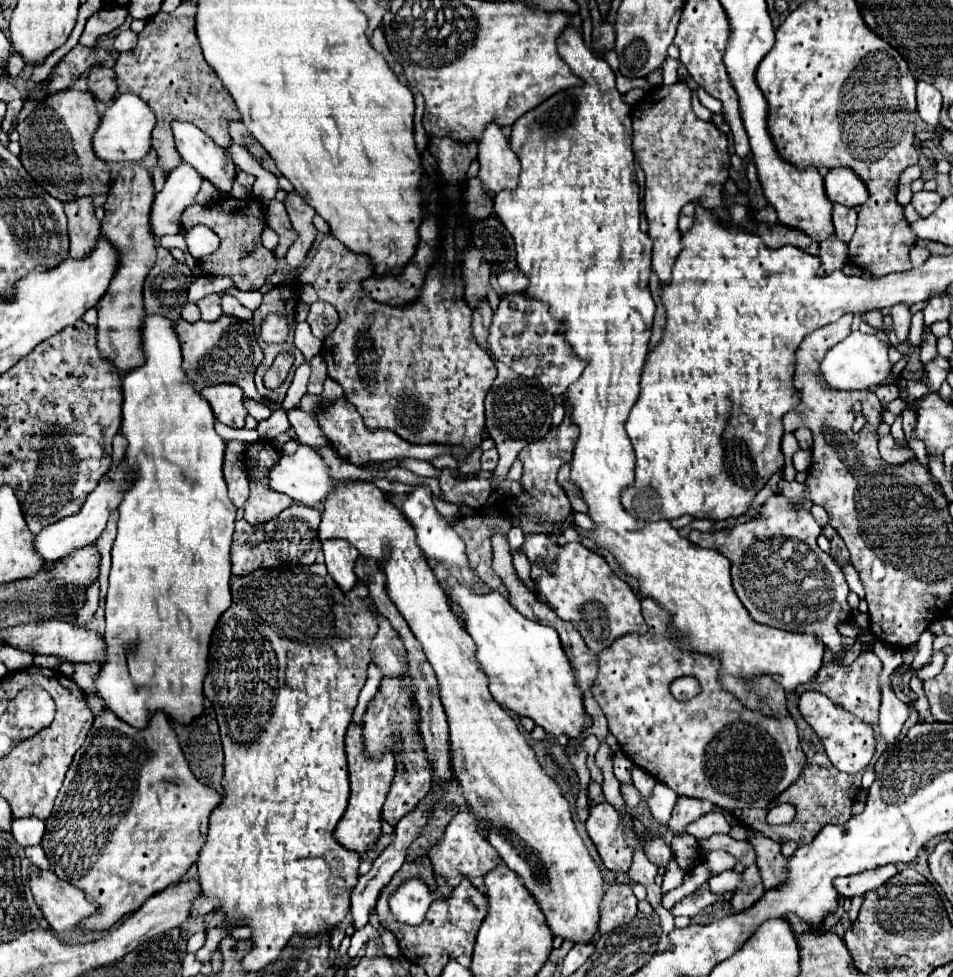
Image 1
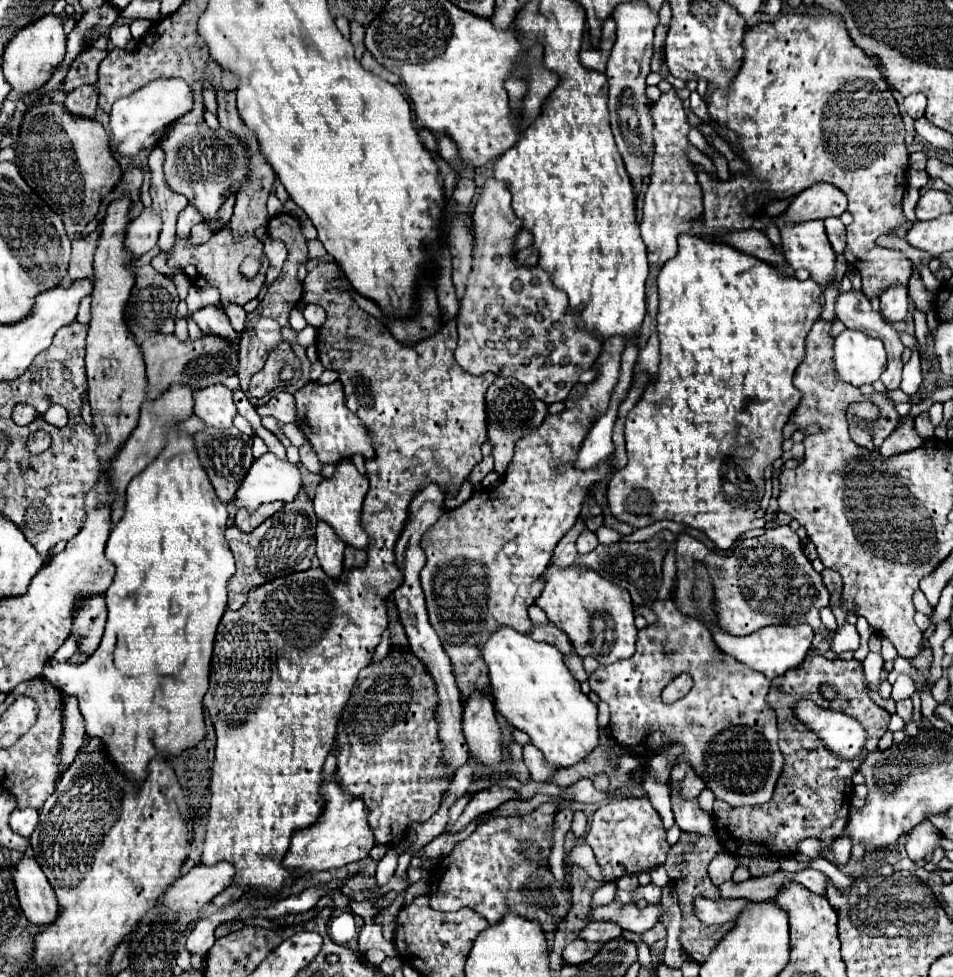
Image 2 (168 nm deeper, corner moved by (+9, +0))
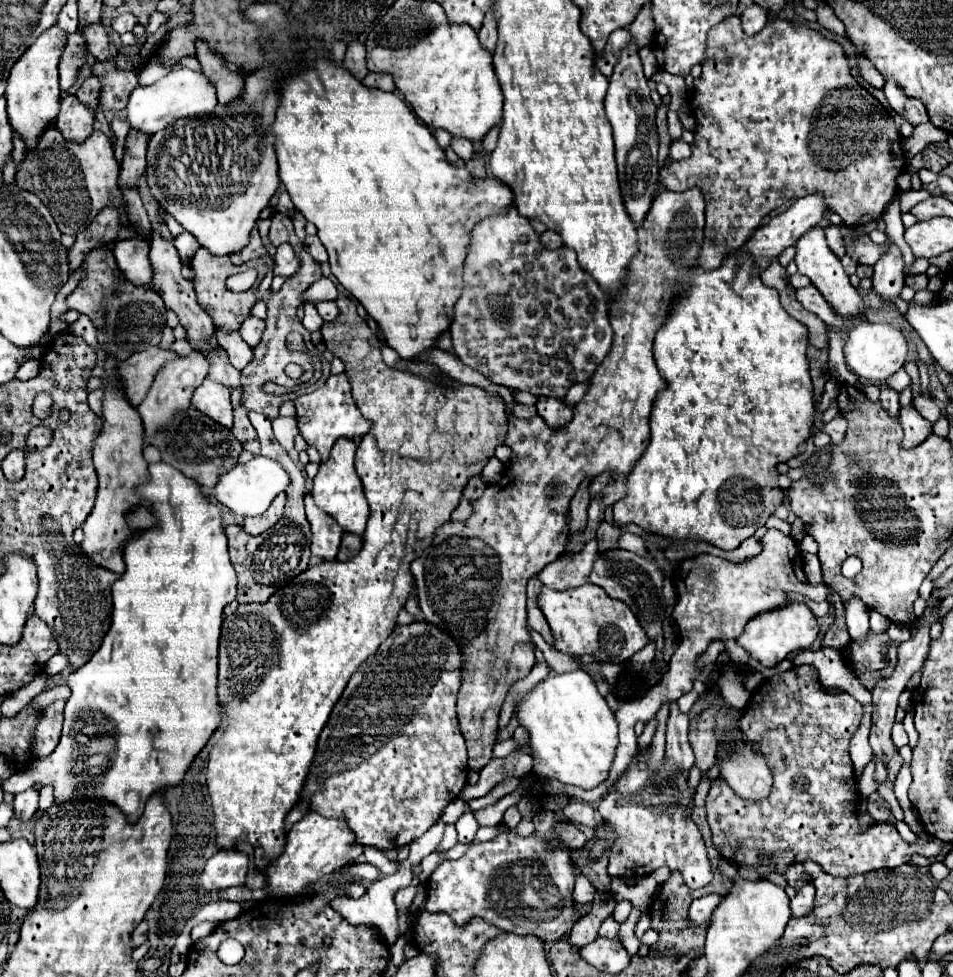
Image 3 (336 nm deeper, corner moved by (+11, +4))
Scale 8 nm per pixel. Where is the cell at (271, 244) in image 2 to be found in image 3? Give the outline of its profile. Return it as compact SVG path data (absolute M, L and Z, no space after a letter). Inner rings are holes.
M281 244L275 254L275 276L273 276L271 290L277 292L283 286L283 282L299 270L299 266L301 266L301 260L297 258L295 250L289 244Z

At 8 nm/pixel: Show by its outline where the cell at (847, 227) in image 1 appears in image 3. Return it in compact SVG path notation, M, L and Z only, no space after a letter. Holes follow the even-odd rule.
M827 226L827 228L825 228L825 236L827 236L827 246L831 248L831 252L833 252L837 258L843 258L843 256L845 256L845 244L843 244L839 226Z

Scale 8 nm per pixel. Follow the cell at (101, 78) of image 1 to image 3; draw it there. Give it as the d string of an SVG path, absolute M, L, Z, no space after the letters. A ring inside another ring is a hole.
M65 96L61 100L61 112L55 120L55 126L59 128L65 140L77 144L81 140L87 140L93 132L93 122L93 112L87 106L83 106L75 96Z

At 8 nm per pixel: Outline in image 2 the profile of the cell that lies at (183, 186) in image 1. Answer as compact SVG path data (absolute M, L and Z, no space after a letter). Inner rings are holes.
M151 206L143 208L143 212L127 228L125 246L135 258L139 258L157 244L159 232L161 232L161 214Z

